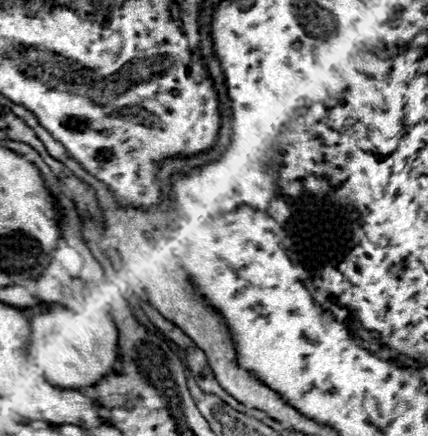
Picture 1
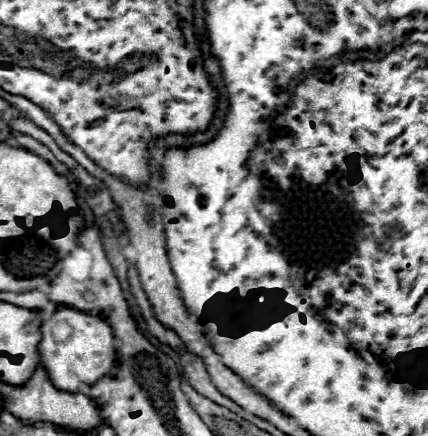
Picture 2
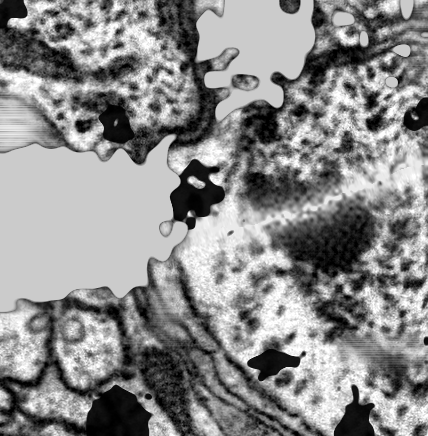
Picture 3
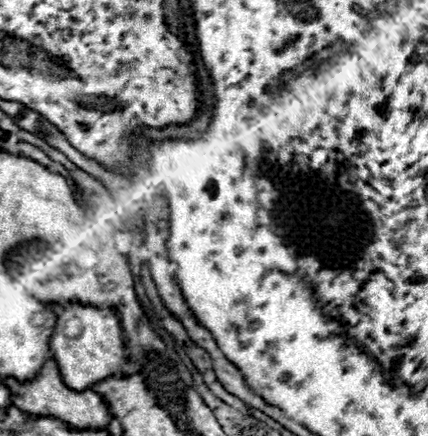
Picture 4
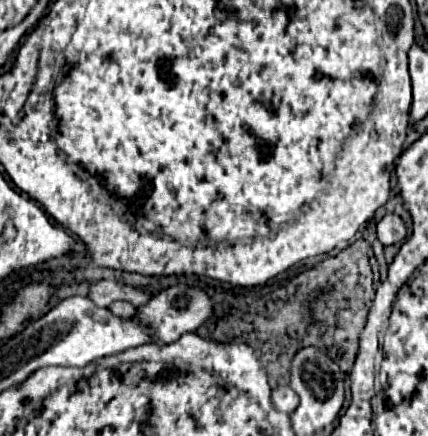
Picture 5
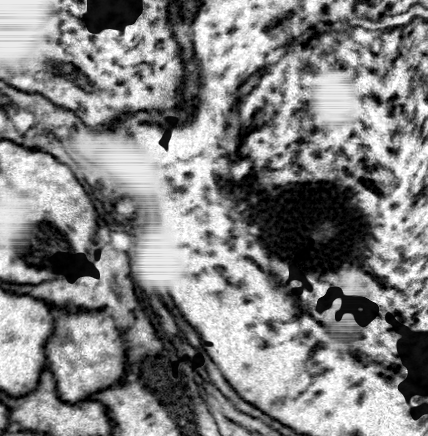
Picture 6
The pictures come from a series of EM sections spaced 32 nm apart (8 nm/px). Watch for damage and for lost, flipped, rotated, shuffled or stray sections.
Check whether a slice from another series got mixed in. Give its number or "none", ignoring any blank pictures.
5

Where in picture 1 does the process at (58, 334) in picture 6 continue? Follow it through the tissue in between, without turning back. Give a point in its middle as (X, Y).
(77, 356)

